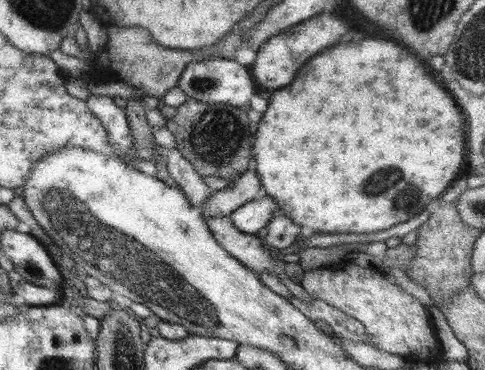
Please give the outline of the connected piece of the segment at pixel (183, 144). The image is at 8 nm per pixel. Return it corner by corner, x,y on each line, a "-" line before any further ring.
193,98
180,105
166,127
175,135
176,149
203,176
234,180
248,171
253,136
249,131
247,112
224,103
203,103

